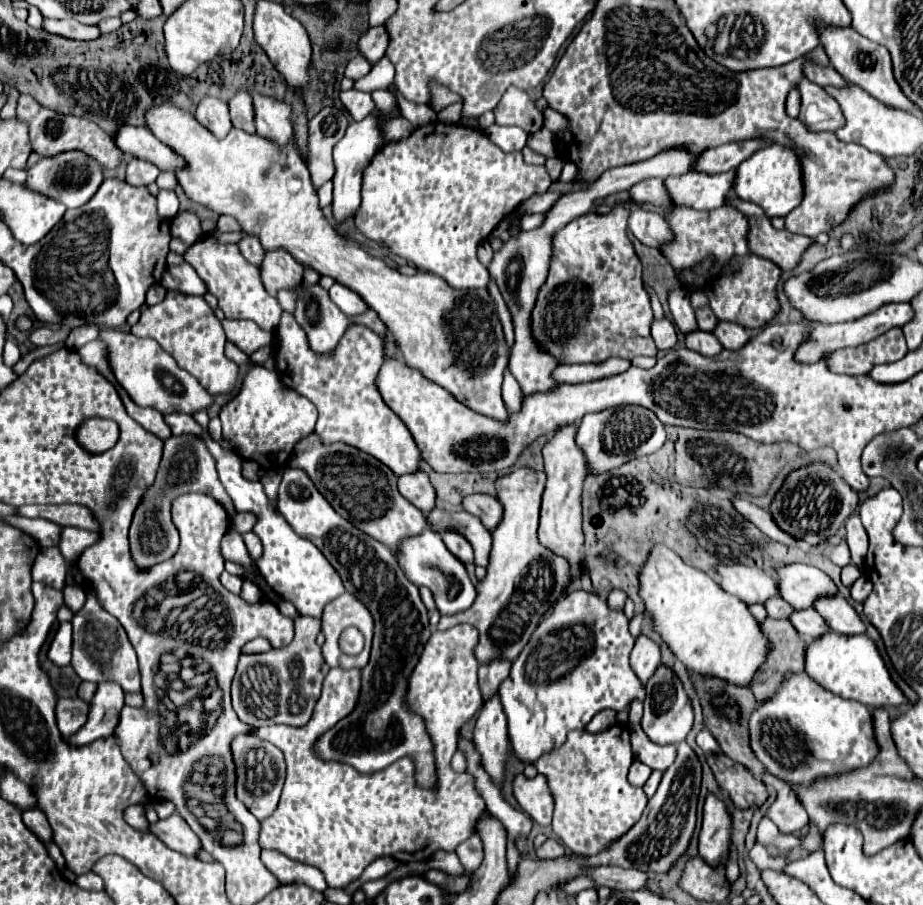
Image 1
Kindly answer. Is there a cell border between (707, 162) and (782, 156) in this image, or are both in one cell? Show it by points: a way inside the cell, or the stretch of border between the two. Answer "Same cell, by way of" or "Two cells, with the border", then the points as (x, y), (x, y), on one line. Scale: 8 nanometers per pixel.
Two cells, with the border (735, 170), (752, 153), (755, 153), (758, 149), (769, 147), (771, 144)

